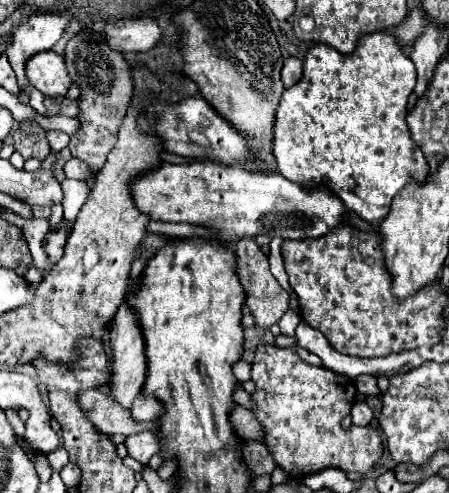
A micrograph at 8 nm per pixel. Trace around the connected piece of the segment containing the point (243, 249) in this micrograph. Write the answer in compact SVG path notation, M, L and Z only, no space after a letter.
M238 239L234 245L236 257L238 257L238 275L240 283L246 291L246 305L250 307L258 327L268 329L272 323L278 323L280 317L288 311L288 293L278 285L274 275L268 269L268 257L262 253L262 249L256 245L254 239Z

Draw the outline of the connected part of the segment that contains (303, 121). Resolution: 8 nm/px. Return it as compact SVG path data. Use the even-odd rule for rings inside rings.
M388 33L362 35L350 55L340 55L334 47L324 43L310 47L304 57L302 79L282 93L276 111L274 157L280 175L306 189L326 185L346 209L368 223L384 219L394 195L412 179L422 183L428 175L428 163L420 147L412 141L406 123L406 105L414 85L416 69Z

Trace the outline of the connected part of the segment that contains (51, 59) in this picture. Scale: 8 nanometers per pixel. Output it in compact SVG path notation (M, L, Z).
M42 51L28 59L26 73L30 85L34 85L46 97L66 97L66 91L72 85L64 57L54 51Z

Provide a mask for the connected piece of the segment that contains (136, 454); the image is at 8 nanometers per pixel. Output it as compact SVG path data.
M144 431L144 433L136 433L136 435L128 435L124 445L132 459L146 465L150 461L150 457L158 451L158 437L152 431Z

